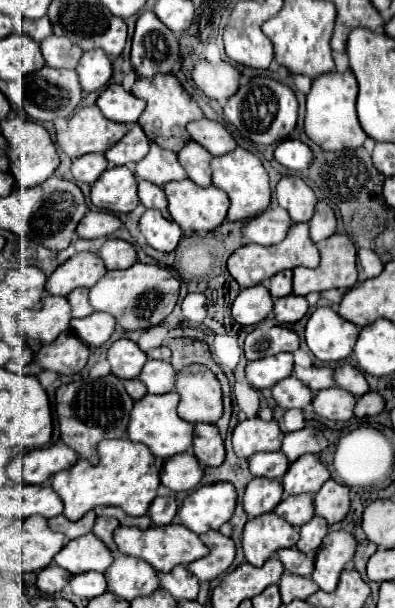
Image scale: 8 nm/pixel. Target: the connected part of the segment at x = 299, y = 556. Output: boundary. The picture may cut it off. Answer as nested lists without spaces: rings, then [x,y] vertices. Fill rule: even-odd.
[[[284,548],[280,552],[276,552],[276,556],[280,558],[280,562],[284,564],[284,568],[292,574],[298,576],[310,576],[314,570],[314,558],[300,552],[298,548]]]

